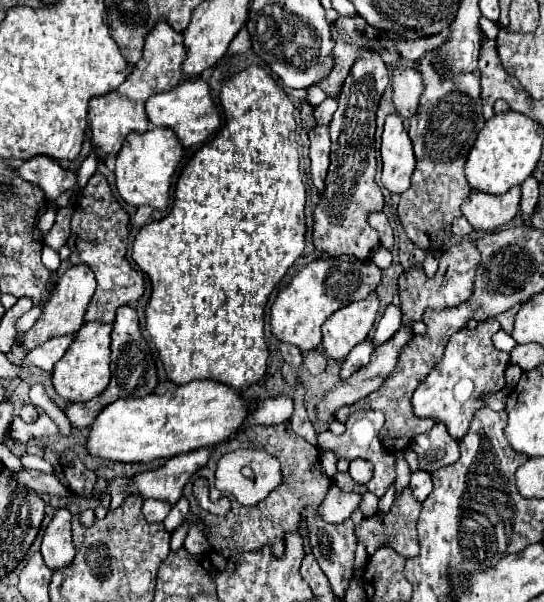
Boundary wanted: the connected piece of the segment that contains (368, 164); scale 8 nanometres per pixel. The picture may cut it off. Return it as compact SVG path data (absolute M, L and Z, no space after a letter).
M363 52L351 68L343 90L339 94L339 108L329 124L331 130L331 166L327 174L327 188L313 210L313 240L315 248L329 254L351 254L367 260L373 246L379 244L377 232L369 226L367 214L381 212L385 196L375 182L375 112L379 100L389 84L389 68L377 54Z

